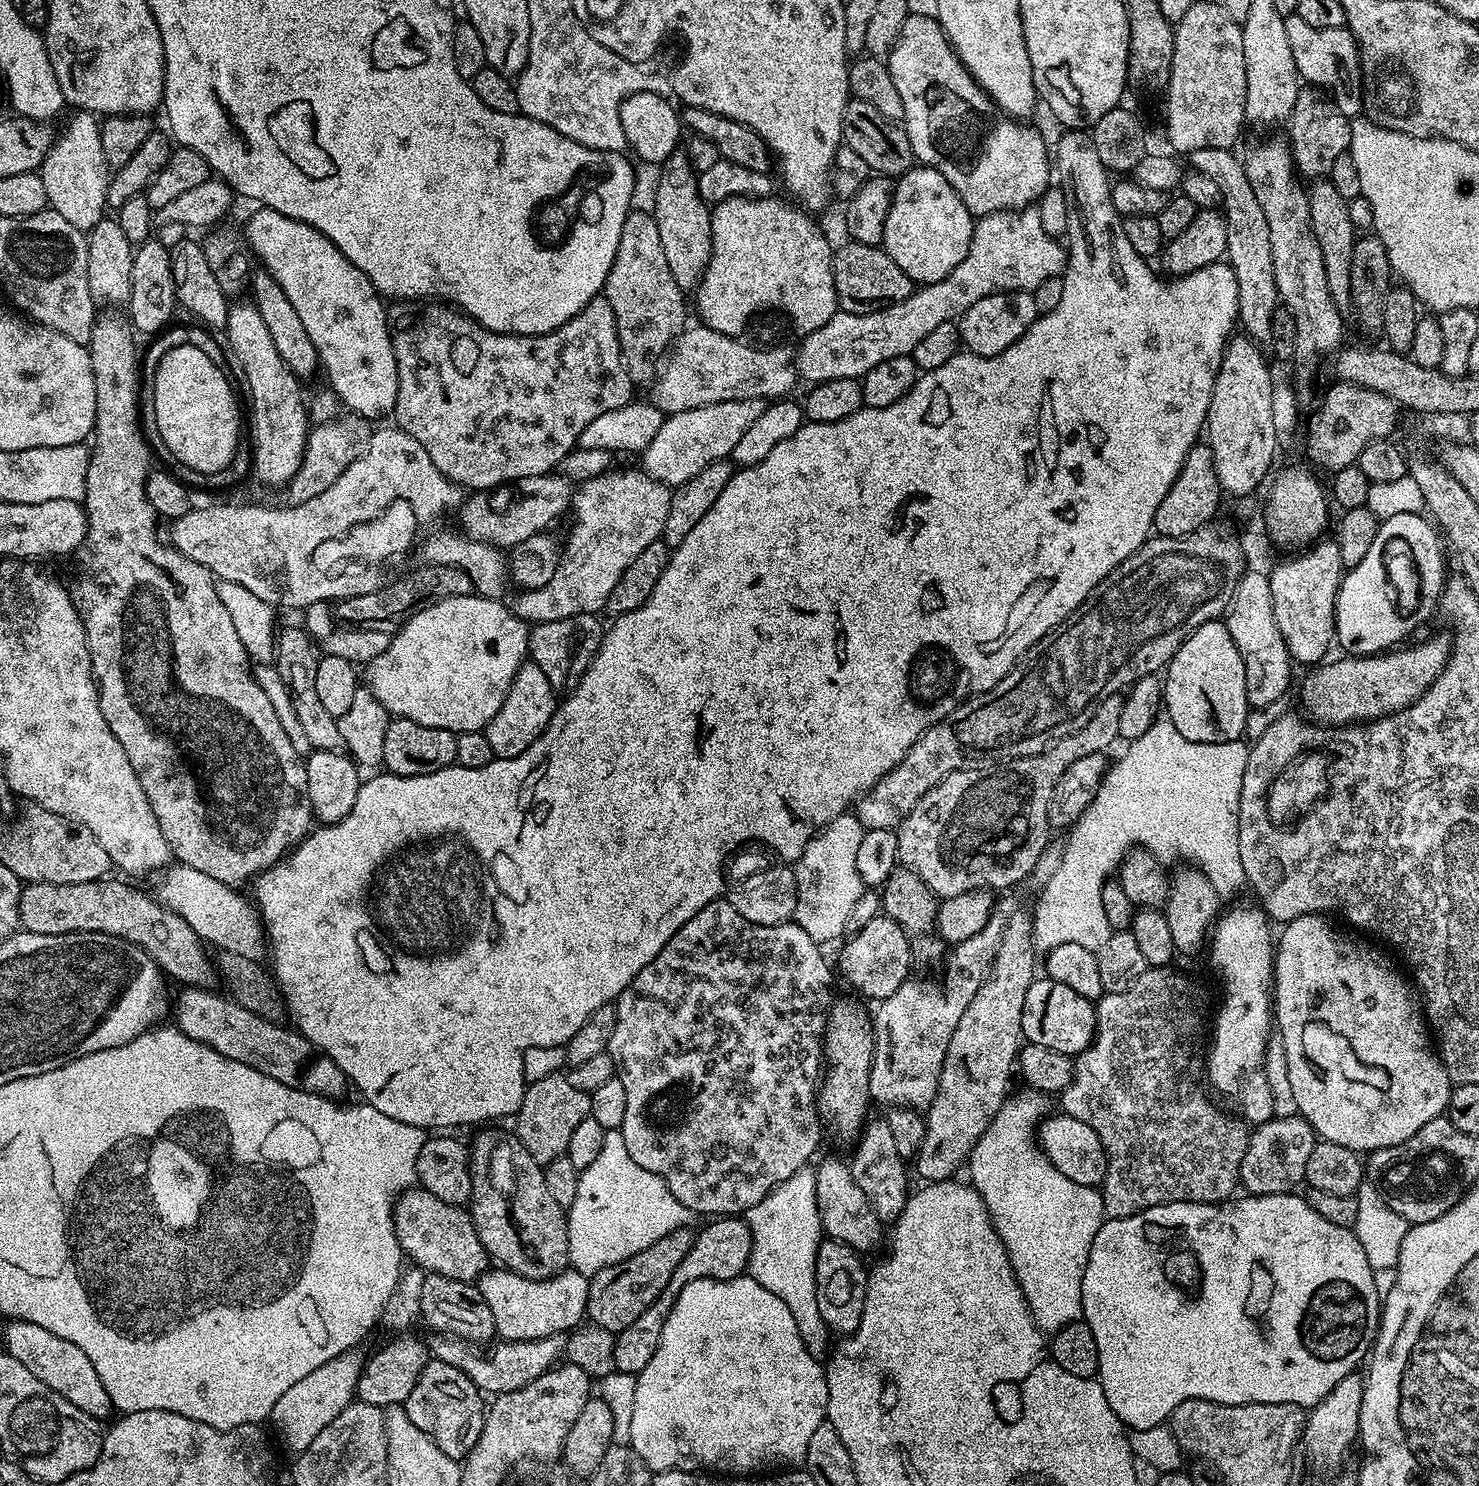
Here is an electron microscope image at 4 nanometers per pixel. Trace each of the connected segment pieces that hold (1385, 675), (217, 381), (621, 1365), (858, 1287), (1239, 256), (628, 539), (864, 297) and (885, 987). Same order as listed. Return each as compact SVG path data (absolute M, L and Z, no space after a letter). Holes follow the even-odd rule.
M1428 640L1402 649L1370 656L1345 655L1344 660L1329 659L1313 667L1300 688L1307 719L1321 726L1343 726L1393 716L1408 708L1442 674L1450 648L1445 641Z
M176 344L161 358L160 365L156 368L156 377L152 380L152 412L156 415L156 428L160 431L160 440L172 451L173 458L178 462L177 465L195 472L214 474L231 469L237 459L236 447L240 444L240 408L236 405L236 396L232 393L232 384L224 375L226 375L225 369L214 366L214 362L210 362L210 358L206 358L203 347L197 345L195 348L192 344Z
M722 1216L712 1218L707 1221L708 1224L701 1232L695 1233L690 1250L682 1262L678 1262L678 1270L666 1282L666 1290L658 1294L655 1302L648 1307L626 1330L615 1333L616 1341L614 1342L614 1362L616 1363L615 1371L625 1372L631 1376L641 1372L654 1358L654 1350L658 1350L658 1338L662 1338L662 1326L674 1306L678 1302L678 1294L690 1286L690 1282L695 1280L733 1280L735 1276L742 1276L747 1273L748 1259L752 1249L752 1231L748 1228L748 1221L736 1216Z
M831 1238L821 1239L816 1255L816 1297L818 1298L818 1314L828 1328L829 1333L837 1337L847 1338L854 1330L858 1330L858 1322L862 1322L862 1310L866 1306L866 1290L868 1289L869 1269L864 1268L865 1257L850 1246Z
M1250 190L1245 191L1244 196L1225 195L1222 200L1222 212L1228 221L1226 262L1234 270L1234 278L1238 282L1238 324L1256 342L1266 342L1270 338L1270 322L1280 304L1278 286L1274 282L1274 258L1270 254L1270 228L1266 226L1266 218L1260 215L1261 210L1258 198L1254 198Z
M609 470L601 474L604 480L612 480L612 492L628 492L628 508L620 508L608 524L604 524L604 532L596 532L596 544L604 544L608 540L608 552L576 552L576 560L564 568L564 576L554 574L550 582L535 591L527 591L527 599L517 595L514 600L514 611L525 622L550 622L554 618L570 618L574 614L590 612L599 613L610 598L610 590L618 586L618 578L650 546L650 542L661 539L666 514L670 510L672 492L669 485L658 482L643 470L637 472L619 472ZM584 580L584 584L580 584Z
M847 242L837 247L832 254L832 273L834 290L839 311L850 314L870 314L882 310L891 304L897 304L911 296L914 291L913 281L890 258L890 254L880 246L866 246Z
M881 914L874 917L866 922L866 926L862 926L860 932L848 939L843 941L844 949L840 952L840 972L850 987L861 992L861 997L869 996L872 1002L885 1000L909 979L908 967L913 967L914 964L912 947L908 944L902 926L889 916Z

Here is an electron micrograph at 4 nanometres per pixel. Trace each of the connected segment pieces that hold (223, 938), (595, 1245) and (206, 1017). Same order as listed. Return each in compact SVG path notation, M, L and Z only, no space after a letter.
M188 864L169 865L158 877L154 894L161 904L164 904L171 912L178 913L201 940L209 945L218 946L221 951L239 954L250 961L262 962L268 954L267 935L263 921L259 917L257 909L248 903L237 893L231 885L219 882L216 878L195 870Z
M618 1130L605 1131L602 1150L590 1166L579 1173L577 1194L572 1207L567 1209L568 1217L568 1263L575 1271L591 1277L606 1266L614 1266L650 1246L654 1246L671 1232L685 1227L689 1223L690 1213L674 1194L670 1194L670 1186L658 1174L650 1174L650 1170L642 1170L634 1158L630 1158L630 1150L626 1150L624 1136Z
M185 987L181 992L184 993L177 998L176 1008L174 1004L174 1024L182 1034L194 1038L194 1042L202 1042L234 1062L256 1068L262 1074L303 1092L340 1098L344 1091L349 1091L350 1081L344 1071L295 1027L283 1028L283 1023L258 1018L258 1014L246 1010L227 995L218 996L214 990Z

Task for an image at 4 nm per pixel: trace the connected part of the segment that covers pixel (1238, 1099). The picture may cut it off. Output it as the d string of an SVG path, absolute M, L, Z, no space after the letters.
M1259 907L1232 908L1226 912L1217 919L1207 949L1208 960L1224 983L1225 1000L1216 1016L1212 1054L1208 1060L1206 1058L1206 1080L1236 1103L1235 1111L1249 1125L1257 1126L1267 1122L1274 1110L1274 1102L1268 1097L1268 1083L1263 1070L1264 1052L1268 1049L1268 1037L1274 1028L1274 928Z

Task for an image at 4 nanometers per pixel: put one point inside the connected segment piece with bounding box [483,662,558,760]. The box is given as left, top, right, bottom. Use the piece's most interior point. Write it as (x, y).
(530, 703)

